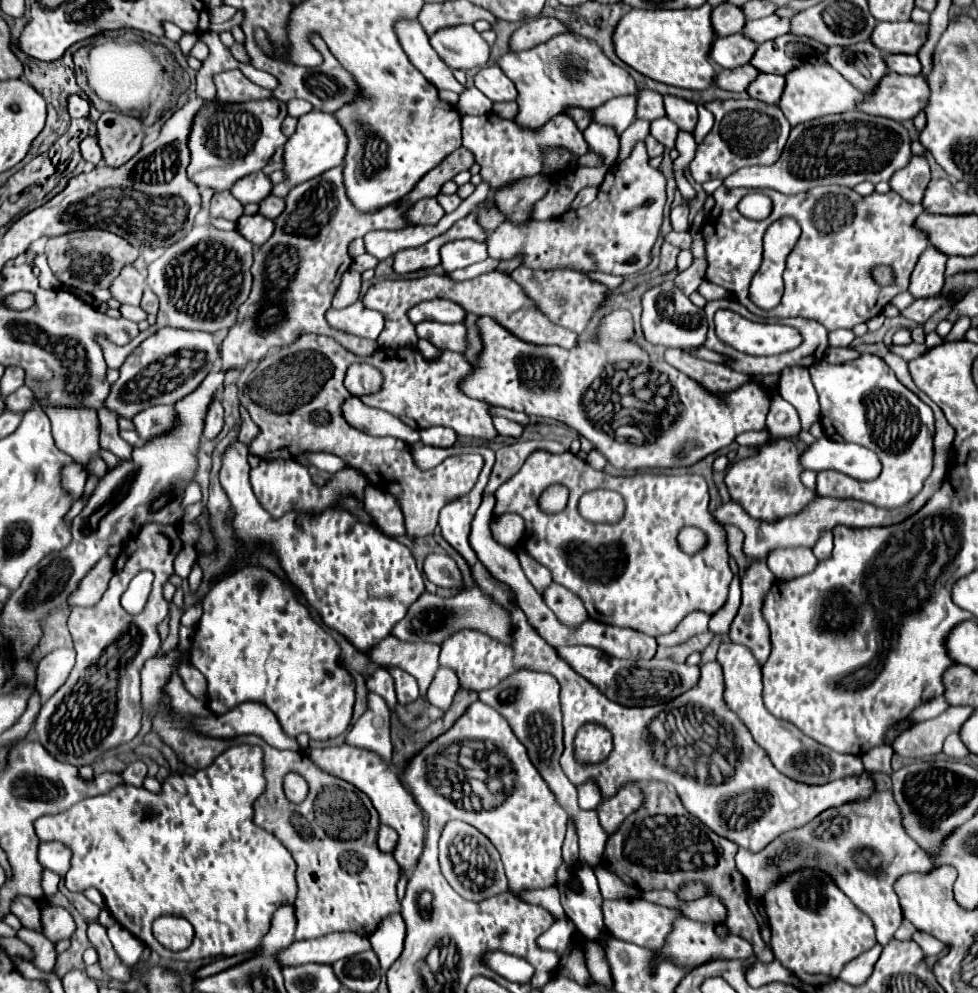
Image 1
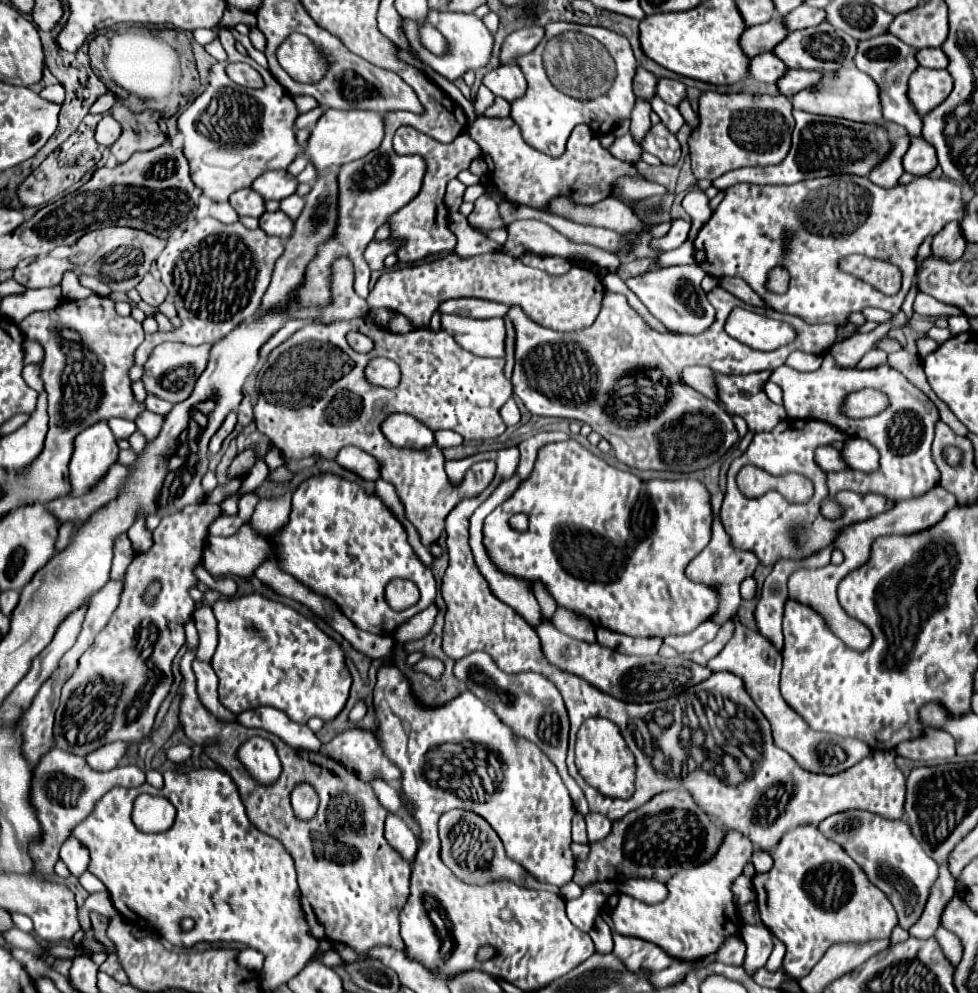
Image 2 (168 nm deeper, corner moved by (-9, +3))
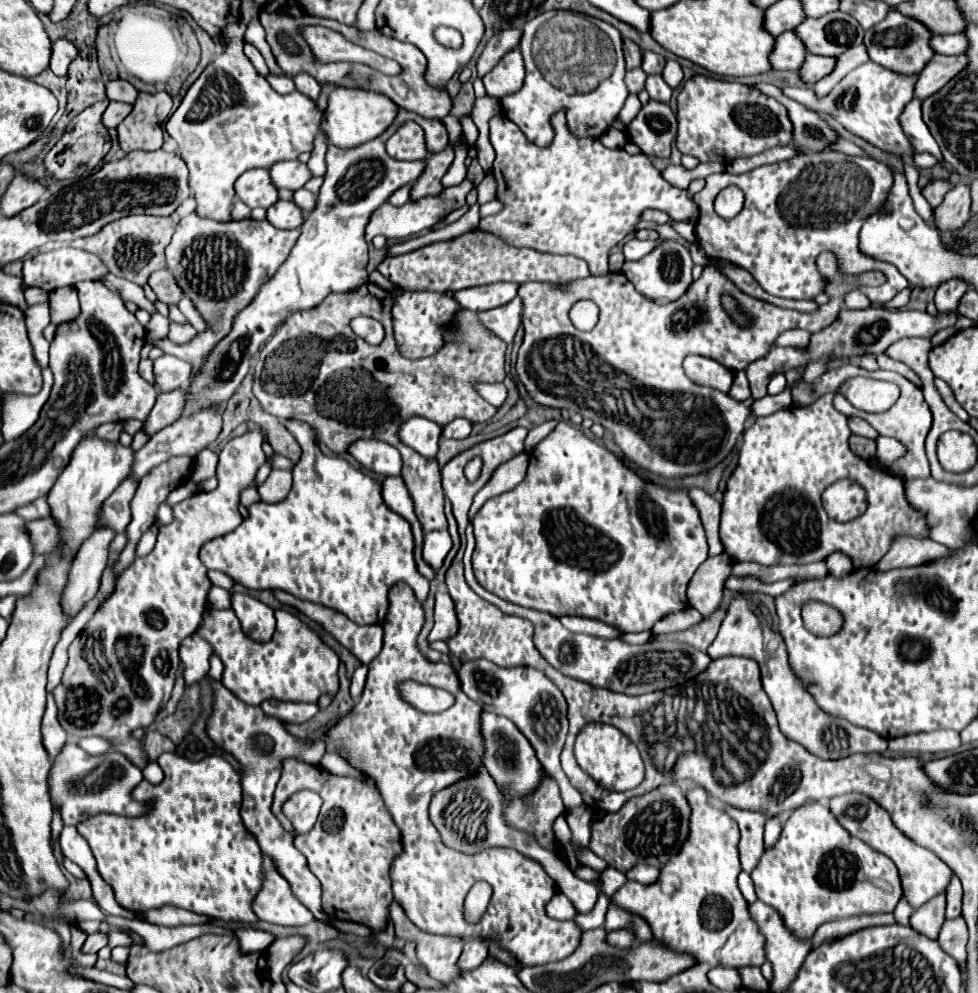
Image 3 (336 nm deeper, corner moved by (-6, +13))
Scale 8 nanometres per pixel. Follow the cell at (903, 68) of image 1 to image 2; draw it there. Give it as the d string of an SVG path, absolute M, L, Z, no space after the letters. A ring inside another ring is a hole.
M931 47L919 49L915 59L921 67L927 67L927 69L945 69L947 67L947 57L941 49L931 49Z

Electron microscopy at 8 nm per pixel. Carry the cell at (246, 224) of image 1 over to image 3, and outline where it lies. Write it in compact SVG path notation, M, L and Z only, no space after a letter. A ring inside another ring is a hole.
M278 201L268 209L268 221L280 229L298 229L304 223L304 215L294 201Z

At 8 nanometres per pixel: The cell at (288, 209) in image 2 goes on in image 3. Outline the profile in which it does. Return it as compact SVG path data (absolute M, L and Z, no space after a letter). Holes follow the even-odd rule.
M298 189L294 193L294 201L298 203L298 207L302 207L306 213L310 213L316 207L316 199L308 189Z

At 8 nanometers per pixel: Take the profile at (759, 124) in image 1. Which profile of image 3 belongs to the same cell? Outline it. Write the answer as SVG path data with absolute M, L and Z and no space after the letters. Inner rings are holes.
M694 75L682 83L676 95L676 105L676 147L680 153L698 157L700 161L718 159L728 165L738 157L752 157L792 141L792 123L786 107L776 99L736 81L718 81L706 75Z

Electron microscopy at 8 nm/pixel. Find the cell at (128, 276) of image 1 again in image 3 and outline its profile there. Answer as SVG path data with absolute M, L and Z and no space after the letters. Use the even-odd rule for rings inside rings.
M168 269L152 273L148 285L154 289L154 293L158 295L158 299L162 303L166 303L166 305L176 305L182 299L182 295L184 295L184 291L178 287L174 275Z

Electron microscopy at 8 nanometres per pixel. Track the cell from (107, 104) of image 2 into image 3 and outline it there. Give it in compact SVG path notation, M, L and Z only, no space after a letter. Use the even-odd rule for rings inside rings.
M116 79L106 83L106 95L110 101L124 101L124 103L134 103L138 91L126 81L126 79Z

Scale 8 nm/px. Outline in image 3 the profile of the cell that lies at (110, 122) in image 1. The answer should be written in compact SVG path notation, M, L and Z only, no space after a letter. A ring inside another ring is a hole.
M140 93L132 113L118 125L120 147L130 153L136 149L156 151L162 147L162 123L172 111L168 93Z

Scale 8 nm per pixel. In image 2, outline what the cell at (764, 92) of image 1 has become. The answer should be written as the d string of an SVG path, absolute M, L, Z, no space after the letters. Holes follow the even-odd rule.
M789 69L779 81L777 81L777 89L781 95L791 97L793 93L813 87L819 83L821 73L819 71L803 71L803 69Z

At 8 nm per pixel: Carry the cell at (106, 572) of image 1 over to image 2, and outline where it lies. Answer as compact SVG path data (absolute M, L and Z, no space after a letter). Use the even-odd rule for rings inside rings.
M123 535L115 545L115 565L111 569L111 579L113 581L121 581L123 579L123 575L125 575L125 571L127 571L127 567L129 567L133 557L135 557L135 551L133 551L127 535Z

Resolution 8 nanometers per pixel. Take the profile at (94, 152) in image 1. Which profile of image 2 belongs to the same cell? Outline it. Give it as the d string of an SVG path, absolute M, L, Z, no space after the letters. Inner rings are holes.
M105 115L105 117L99 121L99 125L97 125L95 141L97 141L97 145L99 145L101 149L109 149L109 147L119 139L119 135L121 135L121 125L119 125L113 117Z

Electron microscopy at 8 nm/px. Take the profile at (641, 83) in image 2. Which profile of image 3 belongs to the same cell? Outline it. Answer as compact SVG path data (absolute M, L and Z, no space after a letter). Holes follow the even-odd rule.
M624 39L624 59L628 69L640 65L640 47L630 39Z

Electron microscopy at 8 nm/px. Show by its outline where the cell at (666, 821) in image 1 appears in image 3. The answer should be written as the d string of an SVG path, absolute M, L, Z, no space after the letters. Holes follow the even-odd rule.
M676 783L660 785L650 793L632 797L616 813L608 813L602 821L592 823L590 851L606 859L610 867L626 873L638 863L662 869L672 855L676 855L688 837L690 807L682 789Z

